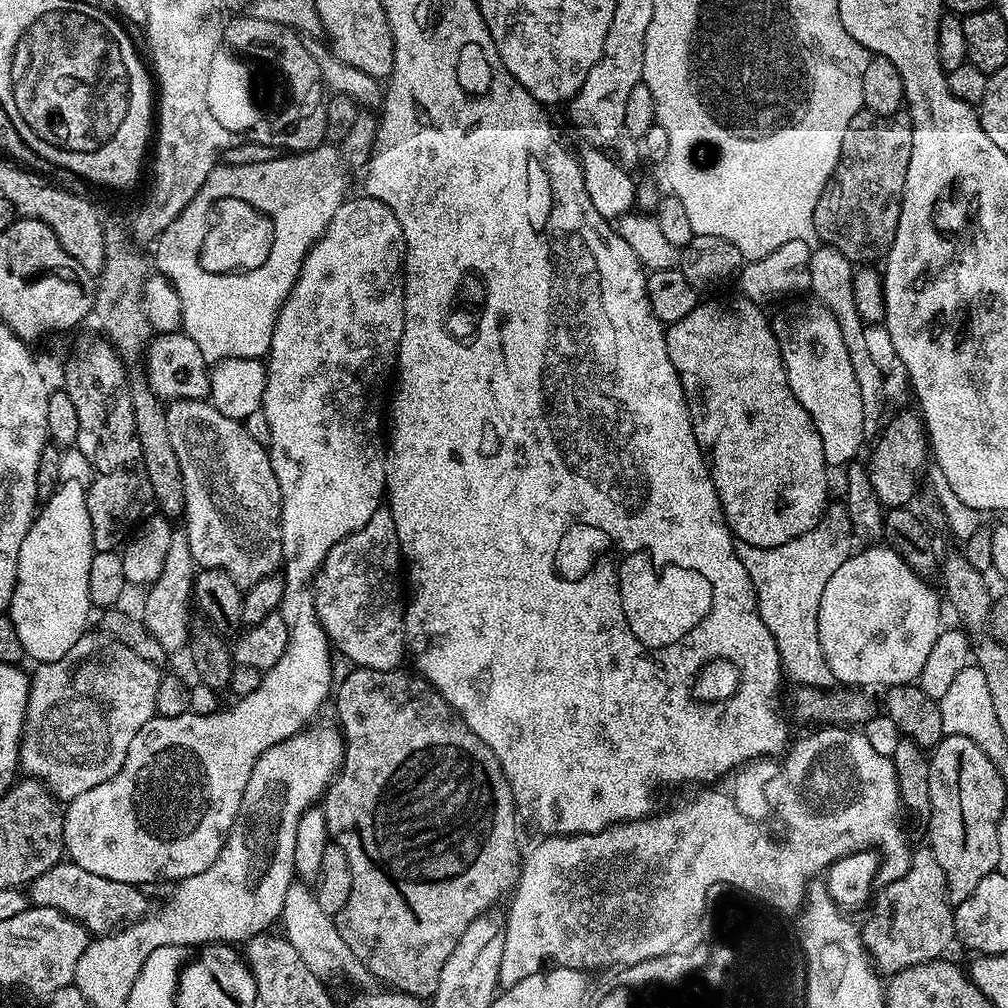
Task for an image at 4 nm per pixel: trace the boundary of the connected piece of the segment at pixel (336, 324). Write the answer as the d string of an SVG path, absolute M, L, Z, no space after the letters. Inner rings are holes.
M360 194L357 200L352 200L352 198L345 199L344 203L341 204L340 208L334 214L334 218L330 218L330 226L326 226L324 233L319 236L319 238L314 242L314 246L306 254L306 258L302 262L302 270L298 274L298 278L294 282L294 286L290 290L290 294L284 299L284 304L280 308L280 313L276 319L276 325L274 326L274 334L272 335L272 341L268 347L268 355L266 357L266 367L267 376L265 378L265 392L262 407L262 415L264 417L265 424L270 426L270 438L266 442L266 447L268 449L268 457L270 462L274 466L274 478L278 478L278 486L280 487L280 529L282 530L282 550L284 551L284 558L282 561L282 575L284 577L284 589L282 590L282 602L278 609L282 622L286 622L286 630L288 631L288 645L286 650L282 654L282 658L278 658L278 662L274 662L274 666L269 668L267 672L263 673L258 690L254 690L254 694L249 696L239 697L235 701L236 705L233 706L232 712L224 712L225 710L218 710L214 714L194 714L193 712L184 710L181 711L181 716L163 716L163 714L157 714L152 717L150 722L146 722L146 726L142 726L142 730L138 730L138 734L134 734L134 742L130 742L130 750L126 754L126 762L122 762L122 770L118 770L118 774L114 774L114 778L110 778L106 782L102 782L102 786L94 786L94 790L86 790L86 794L78 794L78 798L67 801L66 807L63 809L64 814L64 846L67 855L70 857L71 863L82 866L82 870L90 870L90 874L99 874L102 878L114 878L114 882L126 882L127 884L134 884L137 886L151 886L161 882L179 882L190 878L194 874L202 874L202 870L206 870L210 865L212 865L218 858L218 854L222 850L224 845L224 840L228 836L228 831L234 826L236 821L236 815L238 810L242 806L242 794L246 790L246 782L250 782L250 770L254 770L254 762L258 762L258 758L266 749L270 746L274 746L278 742L282 742L286 738L295 736L297 732L301 731L309 723L308 720L320 707L324 704L324 699L329 699L330 693L334 688L334 680L332 684L332 656L334 657L334 649L328 639L328 635L324 633L324 628L320 624L320 619L316 613L316 607L314 606L314 594L312 593L312 581L316 578L316 571L322 566L322 562L326 558L326 554L333 548L336 543L343 538L343 536L349 536L354 534L358 530L362 530L362 526L370 520L371 515L377 512L380 507L382 507L382 501L386 496L386 489L384 486L384 479L386 478L386 470L384 469L384 458L386 455L386 440L382 435L382 428L380 432L380 415L385 415L386 412L386 396L384 400L384 387L388 384L388 375L393 375L394 365L398 360L398 353L400 351L400 339L402 338L402 326L404 325L404 235L402 234L402 226L398 226L398 218L394 218L394 210L390 210L390 206L386 206L382 202L378 202L373 198L373 196L367 194Z

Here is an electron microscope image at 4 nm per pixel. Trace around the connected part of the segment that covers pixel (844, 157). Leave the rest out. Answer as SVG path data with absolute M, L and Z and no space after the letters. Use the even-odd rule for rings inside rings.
M862 110L850 118L850 126L846 126L846 138L842 138L842 150L838 162L834 166L831 178L826 182L822 194L818 198L818 206L814 206L814 230L816 239L821 245L838 250L838 254L845 256L854 266L872 266L883 261L887 257L890 246L896 237L898 230L898 218L902 210L902 194L906 186L906 166L910 166L910 154L912 153L912 119L908 117L907 111L901 110L892 116L879 116L873 112Z

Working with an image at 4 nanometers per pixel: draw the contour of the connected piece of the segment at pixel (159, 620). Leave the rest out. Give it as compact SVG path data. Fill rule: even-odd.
M173 527L172 537L170 538L170 548L166 553L166 560L162 565L162 572L158 575L147 589L147 596L145 598L145 616L143 618L144 627L150 630L150 634L154 634L154 638L158 638L158 642L170 654L176 652L183 653L188 643L190 635L190 619L188 620L188 604L190 608L190 601L192 600L192 584L196 580L196 573L198 565L190 554L190 542L188 541L188 533L183 527Z

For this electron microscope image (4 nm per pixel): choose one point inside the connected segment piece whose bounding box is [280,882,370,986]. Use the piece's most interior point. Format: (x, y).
(307, 926)

